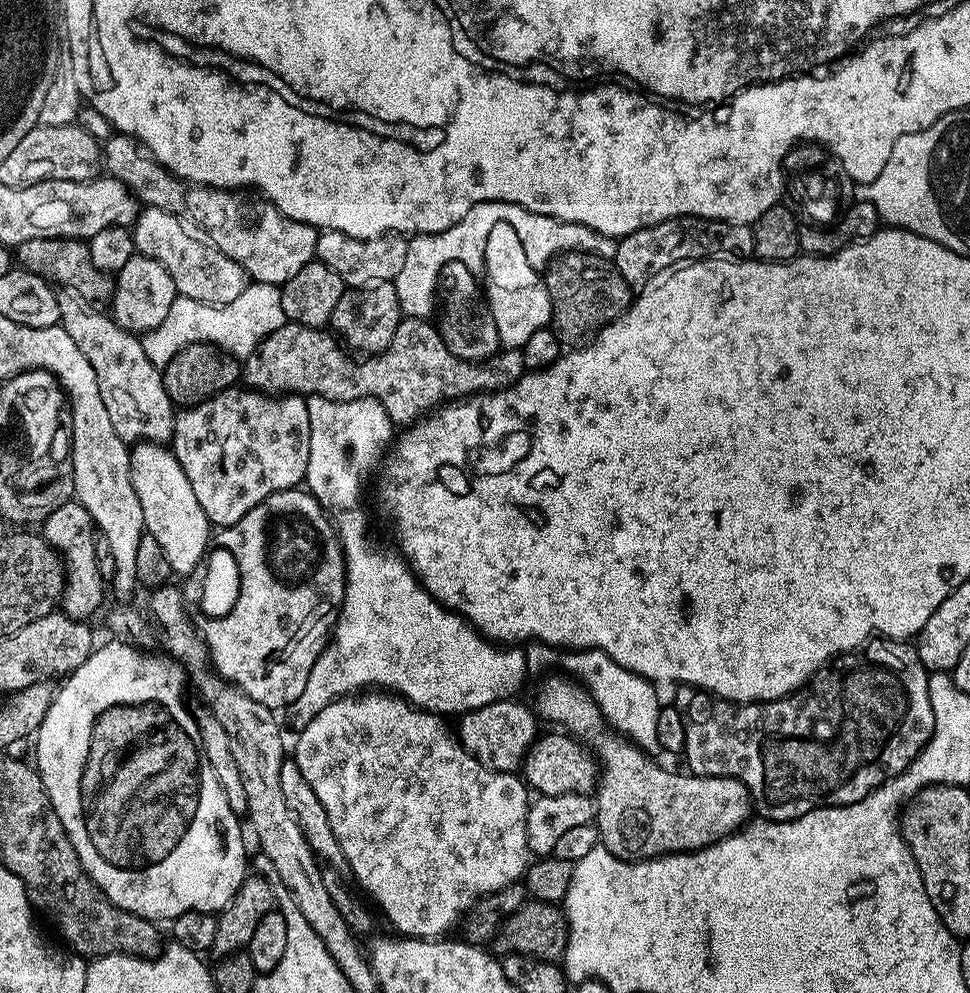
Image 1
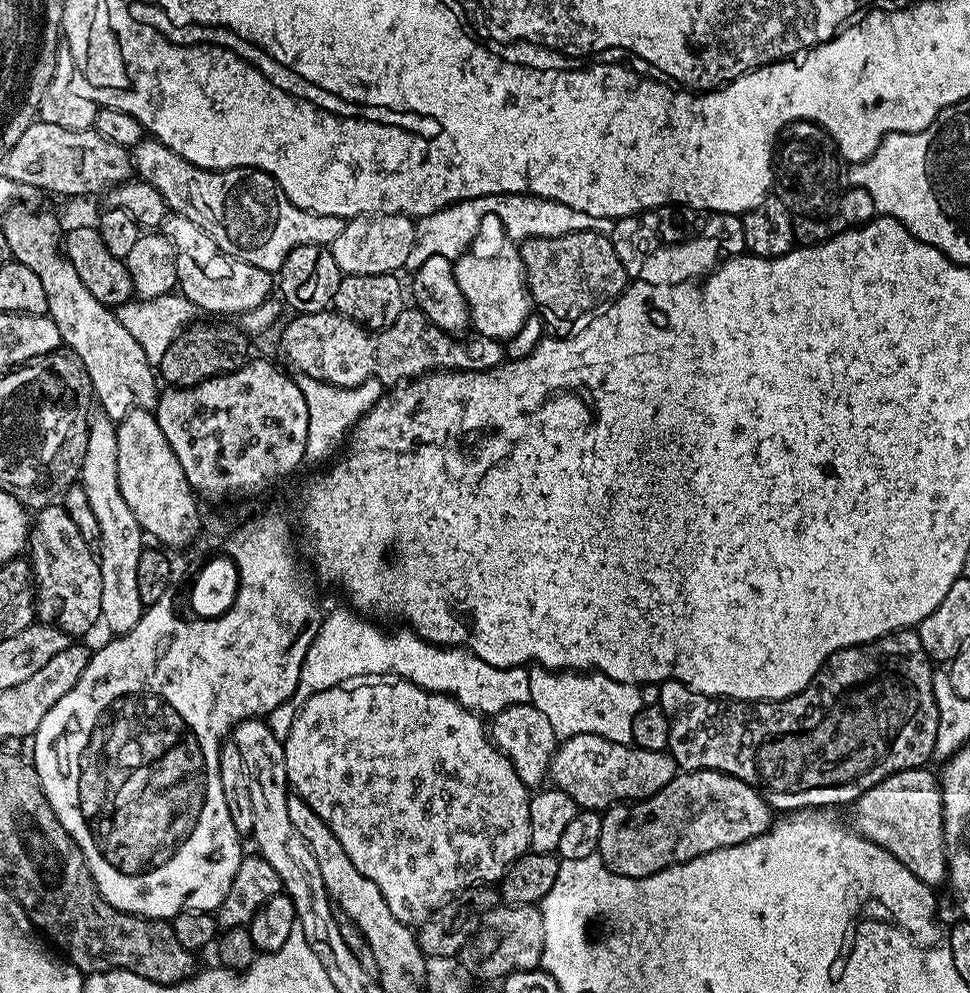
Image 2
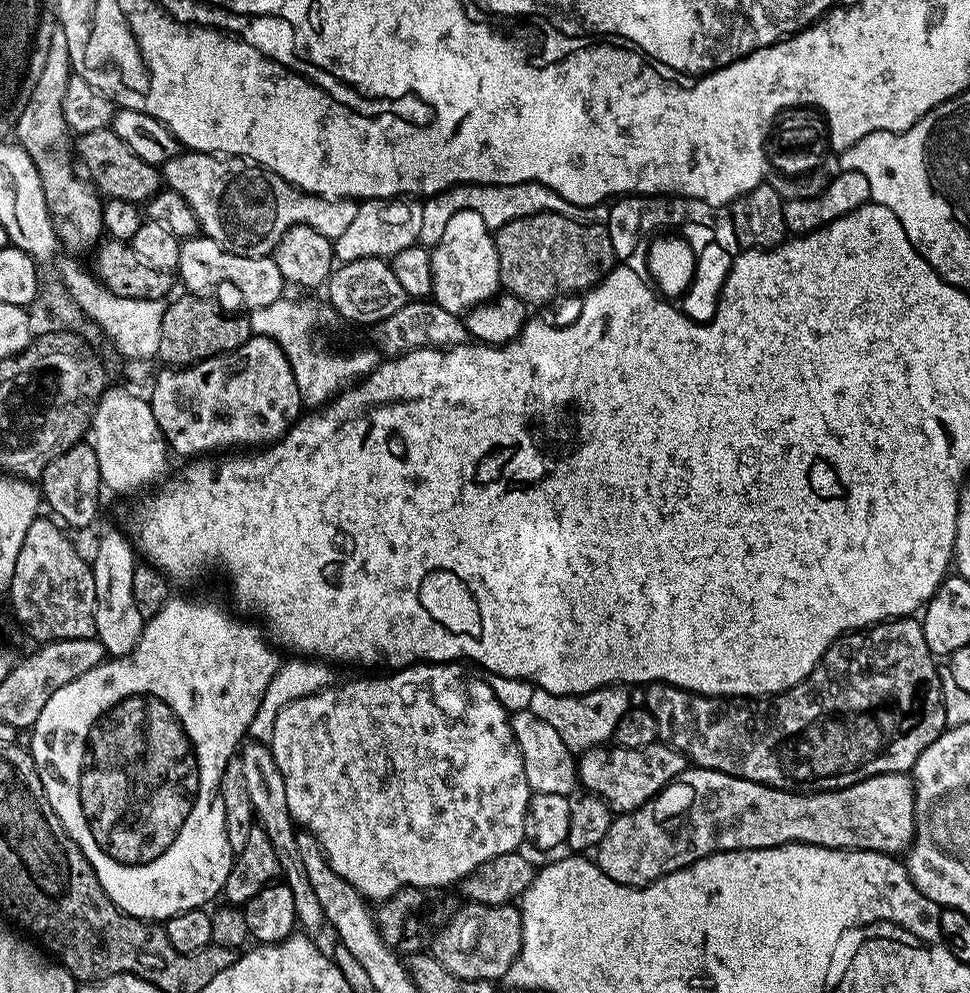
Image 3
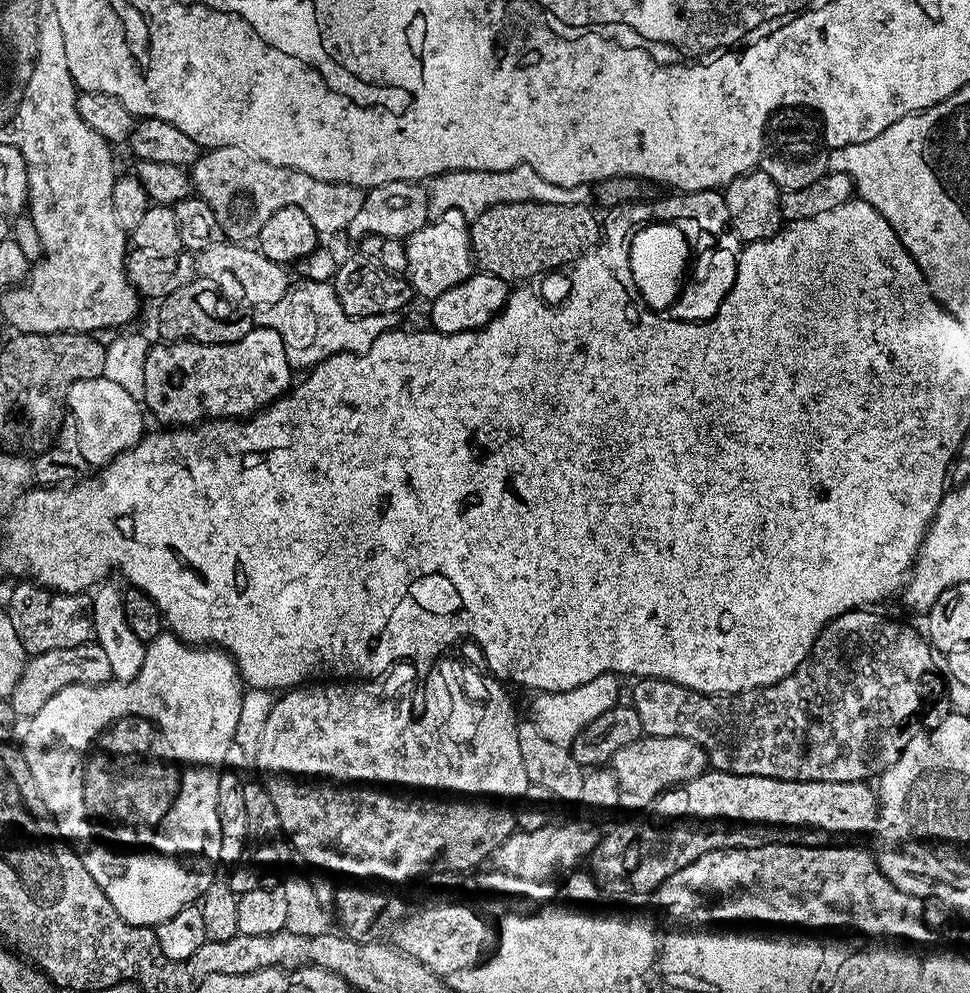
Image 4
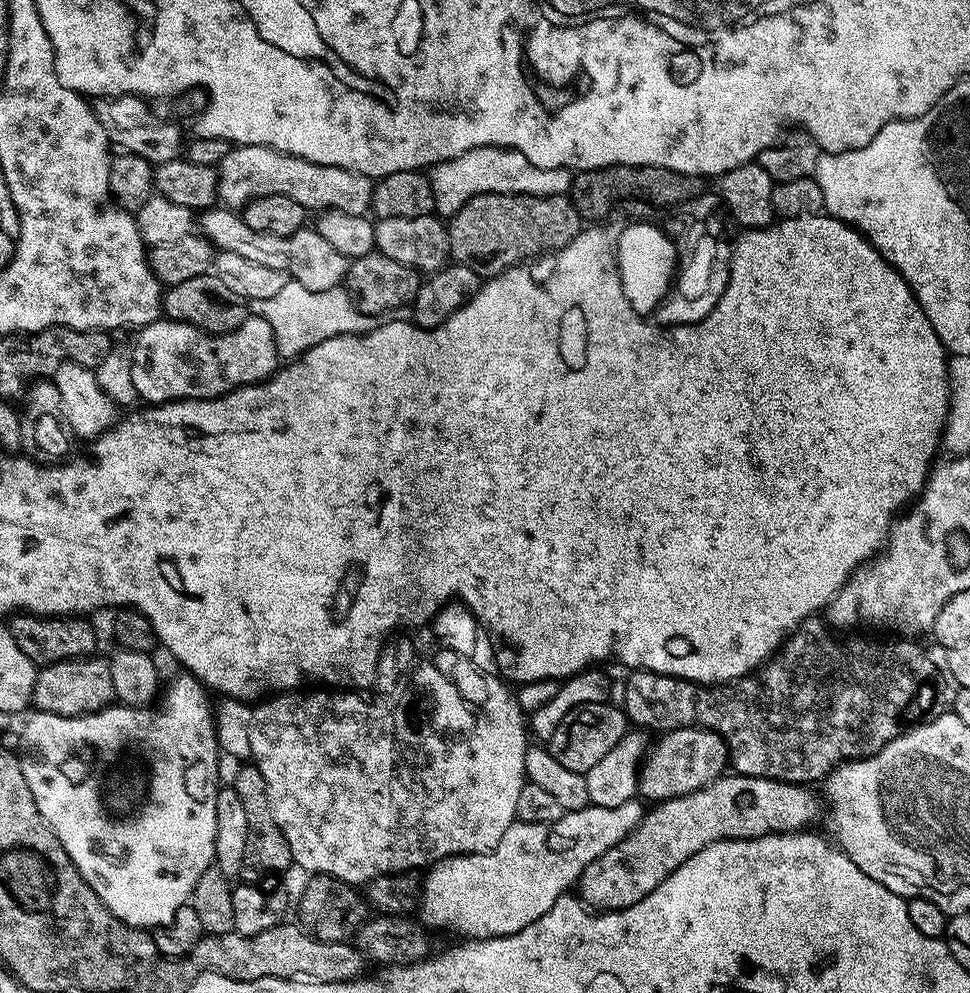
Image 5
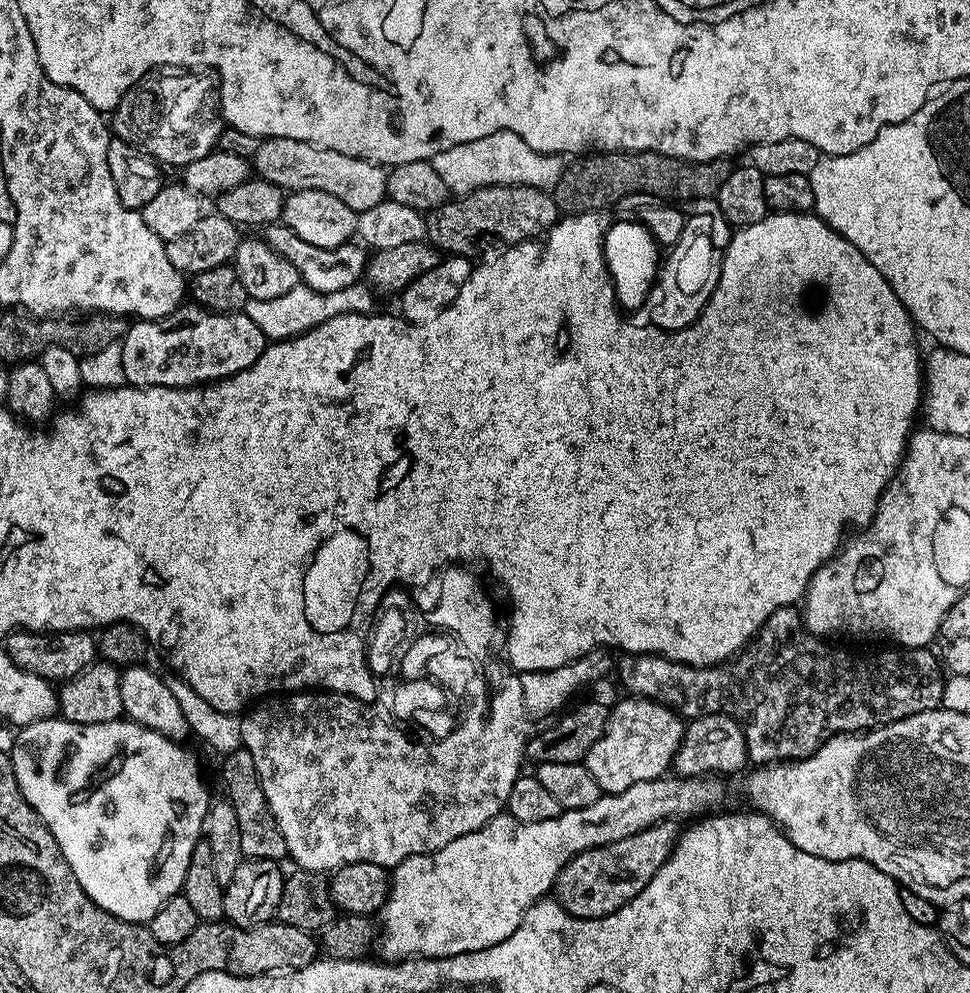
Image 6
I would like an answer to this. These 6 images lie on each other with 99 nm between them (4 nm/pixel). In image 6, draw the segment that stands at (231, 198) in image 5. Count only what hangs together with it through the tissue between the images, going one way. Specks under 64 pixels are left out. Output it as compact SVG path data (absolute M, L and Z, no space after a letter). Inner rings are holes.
M270 136L262 139L254 157L254 172L259 179L288 192L326 190L326 194L342 198L342 202L358 214L370 210L370 206L378 206L378 202L382 202L388 194L385 165L350 158L350 154L338 154L338 150L326 150L317 144L298 142L294 138Z

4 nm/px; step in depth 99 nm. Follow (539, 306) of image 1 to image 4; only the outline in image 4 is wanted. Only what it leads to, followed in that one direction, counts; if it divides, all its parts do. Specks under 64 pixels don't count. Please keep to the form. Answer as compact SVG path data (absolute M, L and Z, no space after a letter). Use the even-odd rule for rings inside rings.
M436 218L422 230L414 230L404 241L406 252L406 279L417 297L425 296L430 302L438 294L446 294L450 286L458 286L474 271L472 244L468 241L469 225L455 224L452 218Z

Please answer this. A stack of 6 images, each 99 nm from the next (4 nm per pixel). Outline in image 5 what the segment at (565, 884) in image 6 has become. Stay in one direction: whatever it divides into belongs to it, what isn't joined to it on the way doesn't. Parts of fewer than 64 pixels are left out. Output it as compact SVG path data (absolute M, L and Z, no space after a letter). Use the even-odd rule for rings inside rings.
M725 774L713 784L707 784L696 792L685 796L675 796L673 800L659 801L637 823L618 846L606 850L602 858L590 862L578 881L578 896L589 909L615 910L629 908L642 898L646 898L657 886L682 862L686 862L698 850L710 846L719 840L753 840L759 836L771 836L773 832L798 832L812 826L816 819L822 816L822 800L819 795L812 793L811 787L803 784L787 784L785 780L767 780L761 776L742 776Z

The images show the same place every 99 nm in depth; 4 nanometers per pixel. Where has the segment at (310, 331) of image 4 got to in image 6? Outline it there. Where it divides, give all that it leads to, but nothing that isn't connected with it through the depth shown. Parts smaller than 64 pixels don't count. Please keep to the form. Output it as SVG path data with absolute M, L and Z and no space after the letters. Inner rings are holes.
M301 283L294 286L294 290L282 294L279 298L266 298L265 300L246 301L243 311L262 330L262 334L269 341L293 340L295 336L300 336L303 332L308 332L312 328L317 328L322 322L334 318L338 314L350 314L351 312L371 313L376 304L377 297L371 287L363 283L354 286L346 286L346 290L334 290L333 292L319 292Z

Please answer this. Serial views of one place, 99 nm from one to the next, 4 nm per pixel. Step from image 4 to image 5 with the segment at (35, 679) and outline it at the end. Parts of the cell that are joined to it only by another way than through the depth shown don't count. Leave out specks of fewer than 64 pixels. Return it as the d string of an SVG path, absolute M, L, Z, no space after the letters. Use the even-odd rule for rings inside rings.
M93 654L79 660L43 665L37 671L32 687L31 703L35 711L59 716L84 716L88 712L100 712L109 707L114 700L114 678L110 678L108 660L99 660L98 657L99 655Z

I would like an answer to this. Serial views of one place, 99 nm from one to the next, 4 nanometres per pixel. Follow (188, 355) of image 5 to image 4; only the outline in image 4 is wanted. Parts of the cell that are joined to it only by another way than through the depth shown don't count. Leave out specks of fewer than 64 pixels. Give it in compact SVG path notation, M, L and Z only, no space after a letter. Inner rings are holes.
M254 326L245 337L220 345L190 340L157 343L153 343L146 354L146 390L142 404L164 426L195 426L205 420L248 418L285 395L294 384L294 369L286 358L286 346L278 330Z

